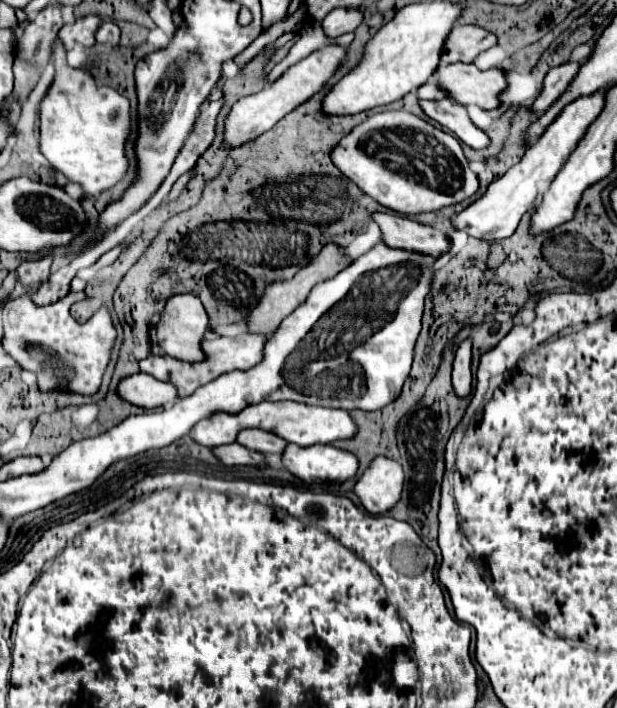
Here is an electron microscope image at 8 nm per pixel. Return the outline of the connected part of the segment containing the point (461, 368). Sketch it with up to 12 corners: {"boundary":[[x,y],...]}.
{"boundary":[[465,339],[453,363],[453,391],[471,395],[471,341]]}

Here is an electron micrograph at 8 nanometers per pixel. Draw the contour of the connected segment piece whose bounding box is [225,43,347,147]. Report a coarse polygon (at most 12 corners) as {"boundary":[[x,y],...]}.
{"boundary":[[325,45],[263,91],[237,101],[225,121],[231,147],[269,131],[317,95],[347,47]]}

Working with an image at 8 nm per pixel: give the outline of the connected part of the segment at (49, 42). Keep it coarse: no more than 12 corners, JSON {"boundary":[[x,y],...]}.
{"boundary":[[49,3],[25,27],[13,65],[15,95],[29,95],[63,25]]}

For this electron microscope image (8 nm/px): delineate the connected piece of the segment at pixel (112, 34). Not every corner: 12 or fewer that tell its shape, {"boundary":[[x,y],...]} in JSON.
{"boundary":[[103,21],[95,35],[97,43],[117,43],[119,27]]}

